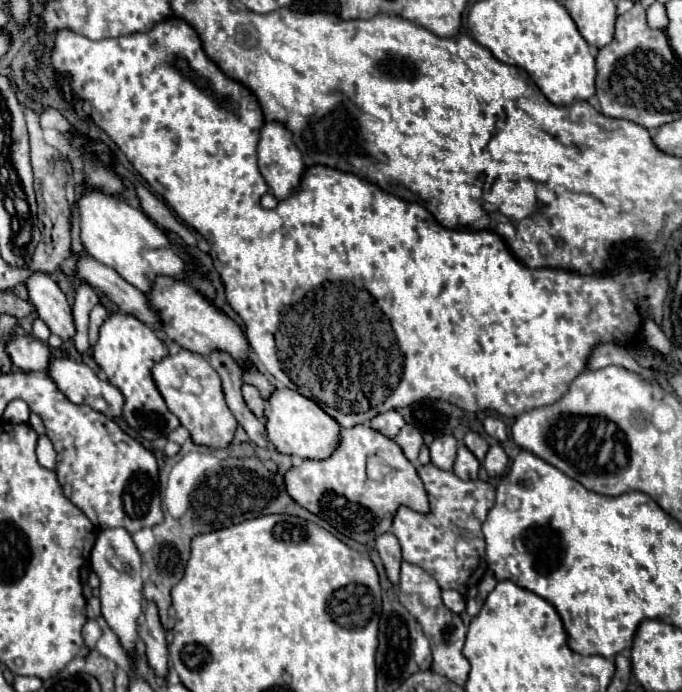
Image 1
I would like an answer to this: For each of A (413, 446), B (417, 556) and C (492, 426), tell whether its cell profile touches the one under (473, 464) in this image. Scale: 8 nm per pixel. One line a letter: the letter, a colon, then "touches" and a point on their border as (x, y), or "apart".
A: apart
B: touches (462, 478)
C: apart

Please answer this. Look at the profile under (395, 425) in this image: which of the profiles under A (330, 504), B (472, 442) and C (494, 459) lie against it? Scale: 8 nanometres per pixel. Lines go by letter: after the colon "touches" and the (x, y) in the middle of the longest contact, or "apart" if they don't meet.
A: touches (379, 432)
B: apart
C: apart

